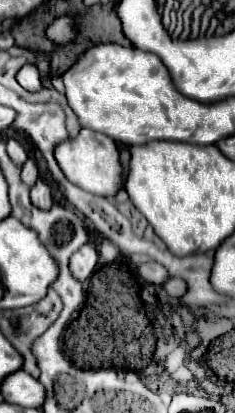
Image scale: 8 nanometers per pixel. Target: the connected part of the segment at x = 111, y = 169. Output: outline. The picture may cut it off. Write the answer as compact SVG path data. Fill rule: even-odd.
M85 127L79 131L79 135L75 139L67 139L65 143L61 143L57 147L57 151L61 151L63 173L77 187L83 187L85 191L89 191L93 195L101 195L101 197L113 197L115 193L119 193L125 187L127 171L123 169L121 153L111 137Z

